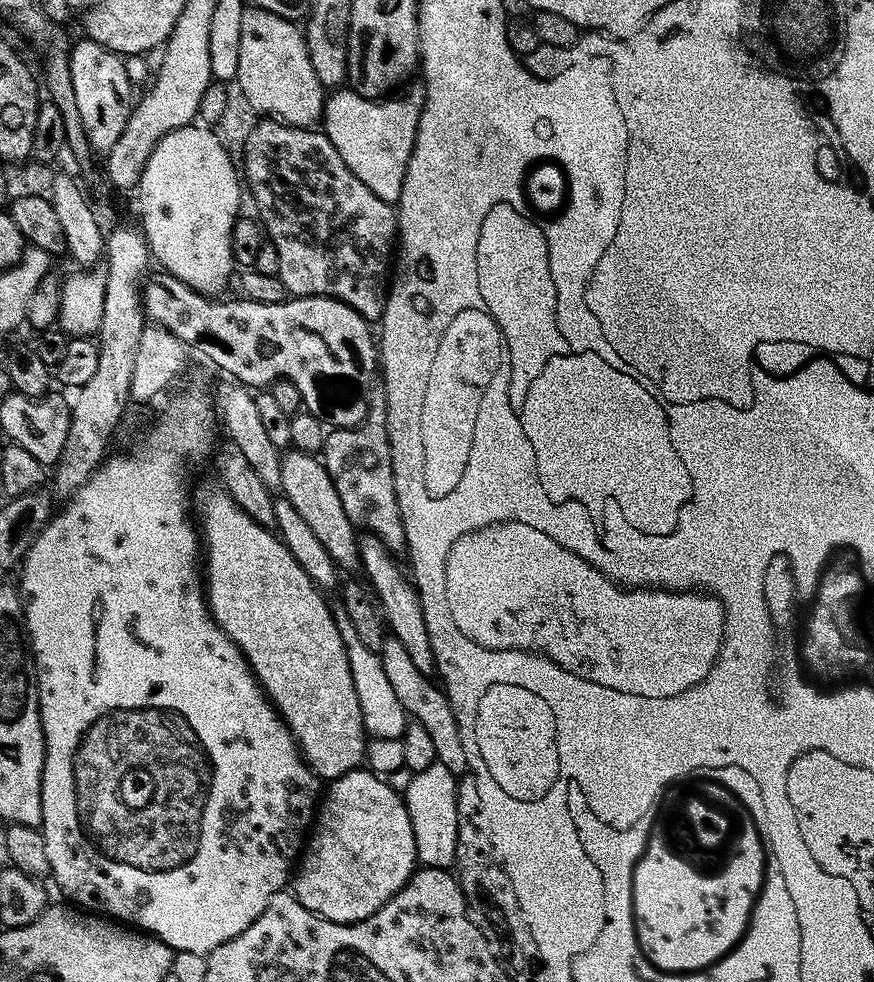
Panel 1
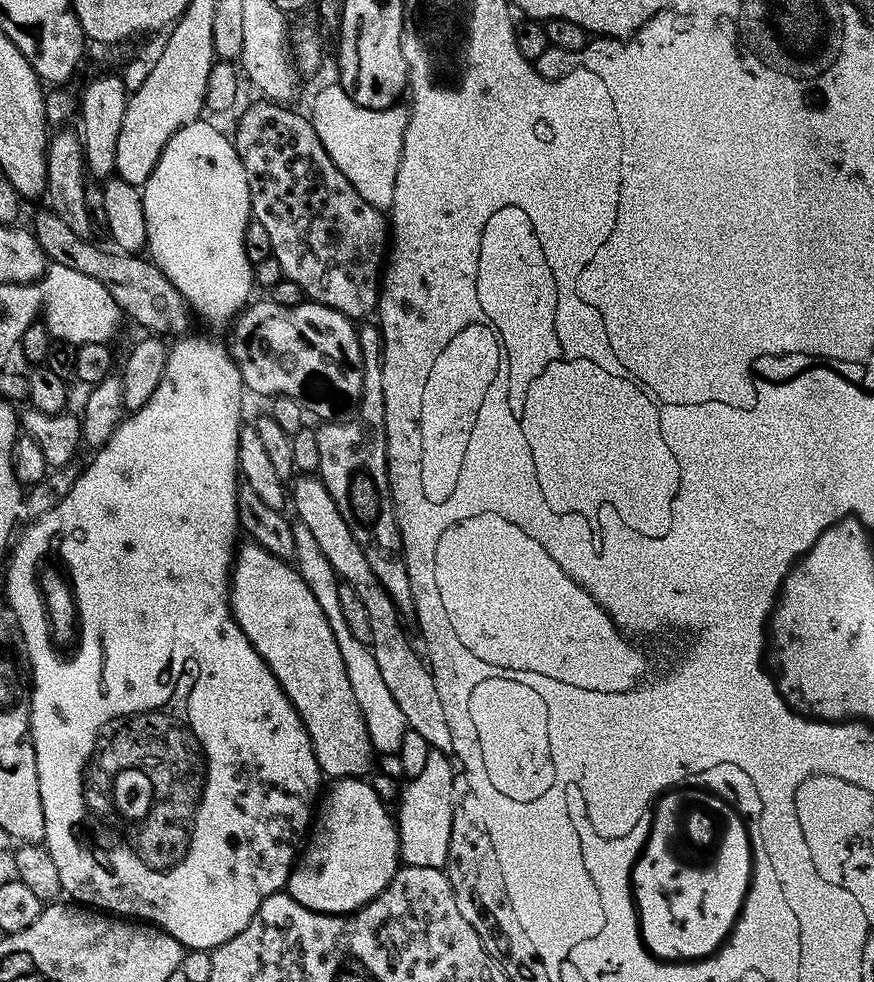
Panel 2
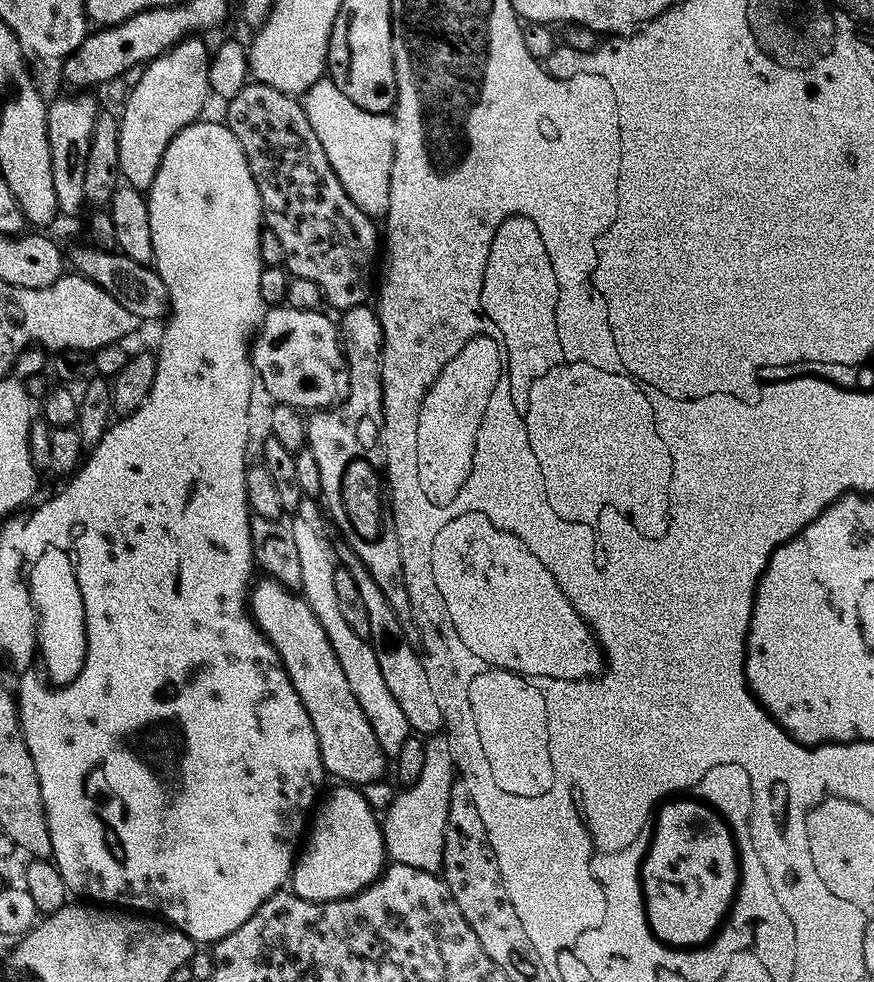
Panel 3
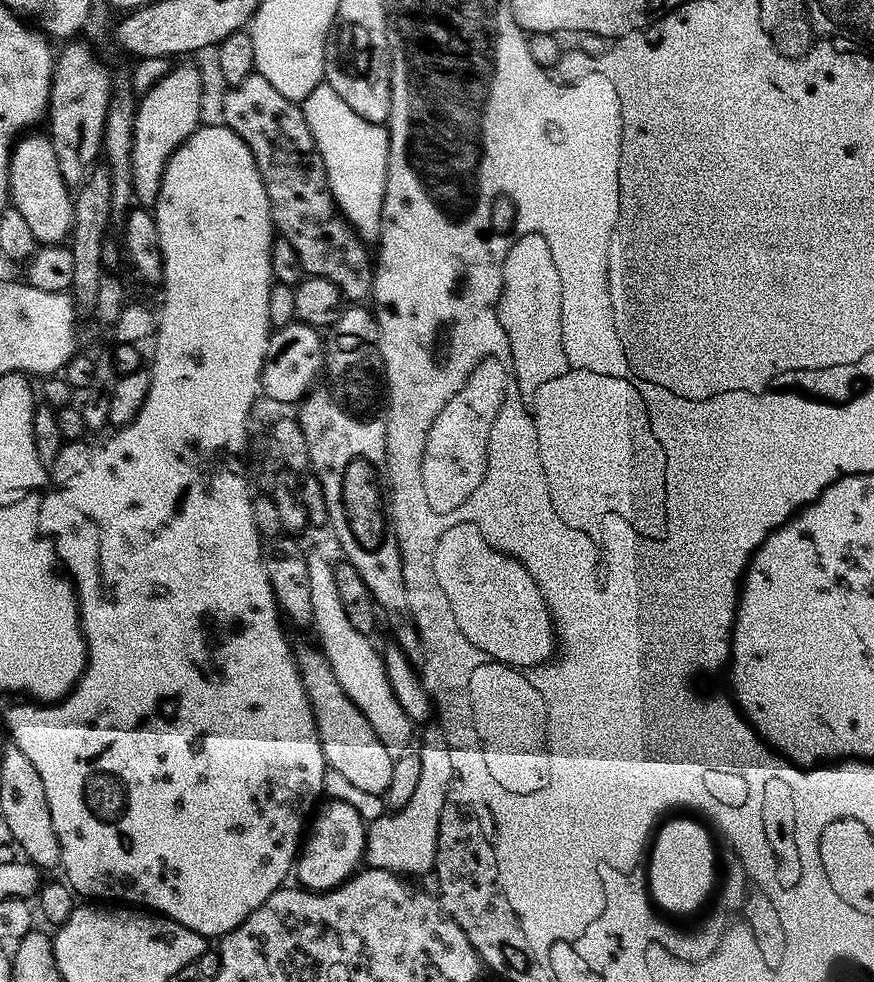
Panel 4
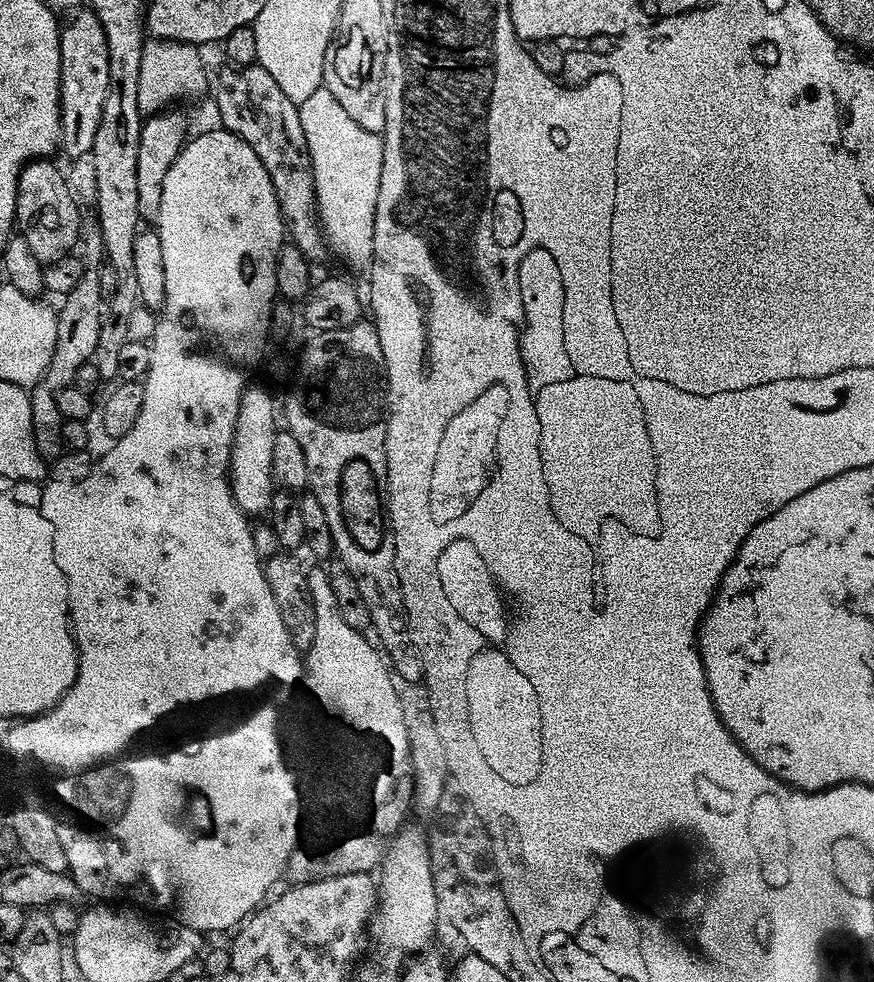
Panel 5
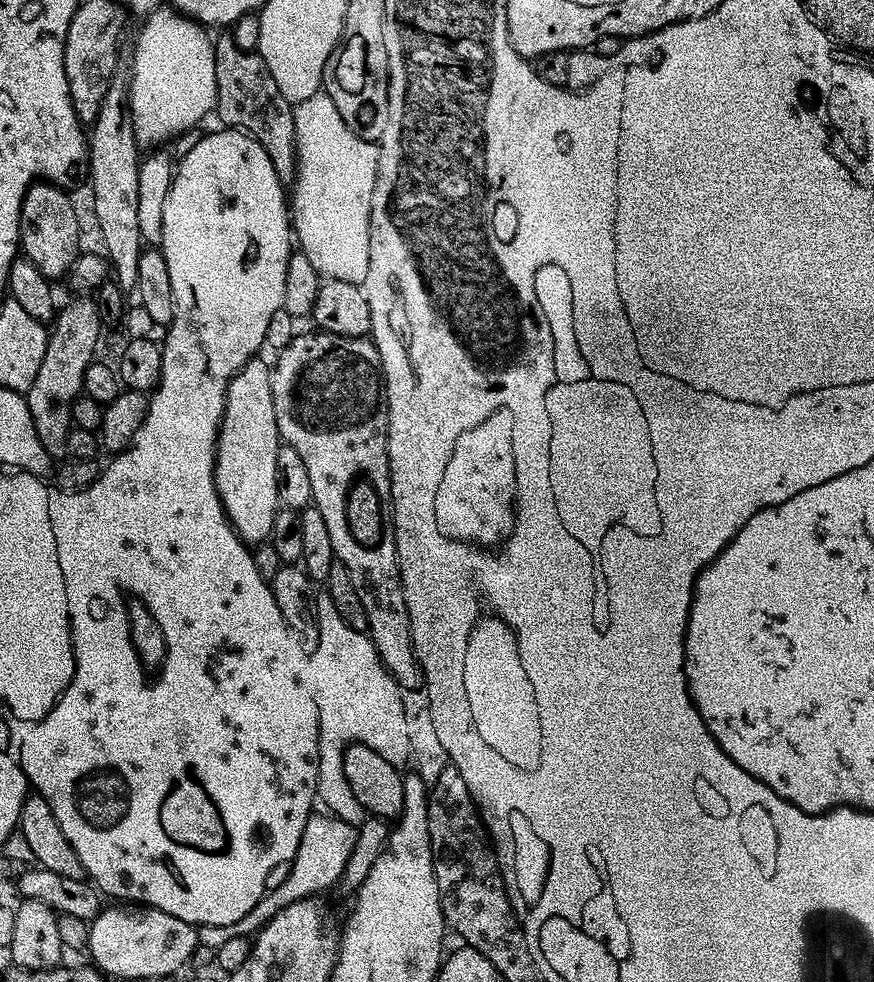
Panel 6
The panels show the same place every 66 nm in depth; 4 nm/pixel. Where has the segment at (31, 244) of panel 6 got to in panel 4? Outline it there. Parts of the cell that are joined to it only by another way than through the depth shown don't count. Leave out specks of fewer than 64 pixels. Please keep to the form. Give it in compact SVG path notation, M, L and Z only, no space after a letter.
M36 134L21 135L12 145L12 157L8 160L10 204L26 218L36 241L44 246L56 246L69 239L74 196L70 185L62 178L62 170L58 170L58 154L54 154L52 139L47 134L32 135Z

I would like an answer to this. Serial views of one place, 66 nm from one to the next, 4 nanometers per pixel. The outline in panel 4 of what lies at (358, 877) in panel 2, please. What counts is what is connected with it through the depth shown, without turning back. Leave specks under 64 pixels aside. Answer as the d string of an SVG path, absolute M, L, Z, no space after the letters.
M344 800L323 804L319 805L318 811L311 817L310 827L303 837L294 865L294 876L300 879L297 880L299 887L307 888L309 892L330 892L351 880L361 867L368 846L366 823L354 805Z

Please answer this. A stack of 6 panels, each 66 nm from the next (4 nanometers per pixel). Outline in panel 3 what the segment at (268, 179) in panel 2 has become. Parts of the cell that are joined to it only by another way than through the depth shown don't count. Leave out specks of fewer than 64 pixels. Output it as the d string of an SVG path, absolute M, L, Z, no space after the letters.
M248 82L244 85L244 88L240 93L231 100L234 101L234 106L228 106L228 118L227 118L227 126L234 126L233 134L234 138L238 138L238 142L242 142L242 150L246 154L246 162L250 166L250 174L254 174L254 178L256 179L256 185L258 186L258 194L260 195L260 201L262 202L262 206L264 207L264 224L266 225L267 231L273 232L275 236L278 237L278 242L282 242L282 254L284 255L283 267L287 269L289 273L295 278L306 278L309 282L314 282L314 286L318 286L318 290L320 291L321 297L326 301L326 304L329 304L332 308L340 308L339 310L347 310L349 308L353 308L354 306L358 306L359 304L368 304L370 298L368 295L373 295L374 292L374 277L378 272L378 224L373 217L370 217L364 213L362 209L357 206L355 202L352 201L351 198L346 194L346 190L342 186L342 182L338 182L338 174L334 174L334 170L330 166L330 158L326 158L326 150L322 150L322 142L318 142L318 134L314 134L314 126L310 126L310 118L306 118L306 114L304 113L303 103L297 97L288 96L284 92L279 92L278 90L274 90L274 86L266 86L265 84L259 82Z

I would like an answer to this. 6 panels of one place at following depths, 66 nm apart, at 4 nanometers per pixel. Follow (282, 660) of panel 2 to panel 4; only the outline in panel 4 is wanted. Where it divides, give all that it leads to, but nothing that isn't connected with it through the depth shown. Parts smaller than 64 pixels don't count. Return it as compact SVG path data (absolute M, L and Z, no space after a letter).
M319 647L304 648L301 652L299 649L295 658L308 701L312 703L325 765L331 771L333 768L350 787L368 796L383 797L384 791L390 786L394 757L387 752L386 746L382 746L378 734L374 734L362 710L358 710L358 706L354 706L354 702L350 702L350 698L338 686L338 680L330 670L330 662Z

